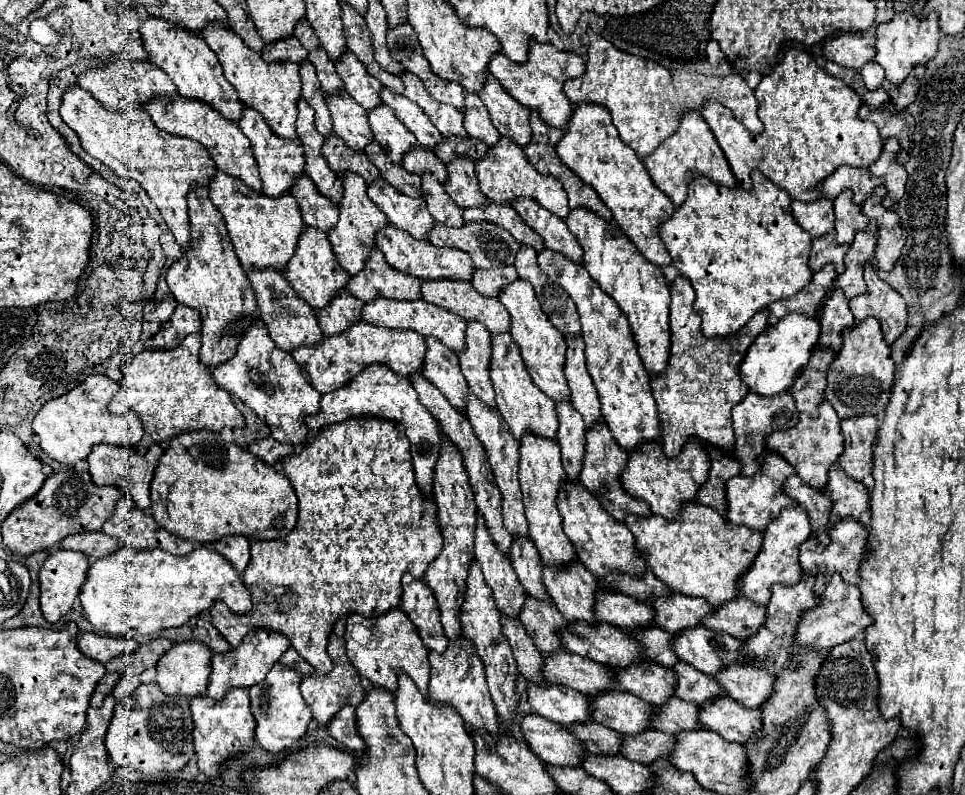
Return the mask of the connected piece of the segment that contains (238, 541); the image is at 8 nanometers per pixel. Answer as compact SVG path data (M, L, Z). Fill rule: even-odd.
M233 535L233 539L221 539L215 543L213 549L223 555L239 573L243 573L249 565L249 539L243 535Z

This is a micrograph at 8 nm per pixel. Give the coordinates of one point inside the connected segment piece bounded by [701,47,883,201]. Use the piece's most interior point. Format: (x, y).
(811, 124)

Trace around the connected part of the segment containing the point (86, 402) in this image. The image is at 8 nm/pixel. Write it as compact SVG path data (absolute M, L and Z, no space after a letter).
M89 375L73 391L51 399L33 419L33 431L39 437L41 449L55 461L65 465L75 465L81 459L87 459L93 445L109 443L119 447L135 447L143 437L143 425L139 415L121 417L107 411L107 403L119 391L119 383L111 381L105 375Z

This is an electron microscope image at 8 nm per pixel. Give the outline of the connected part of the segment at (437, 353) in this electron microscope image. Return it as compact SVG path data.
M427 339L425 345L427 345L425 377L449 399L453 409L465 417L467 381L459 369L459 357L453 355L453 351L449 351L447 347L441 347L437 339Z

